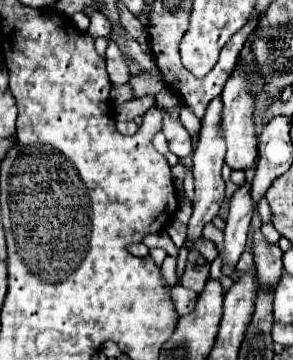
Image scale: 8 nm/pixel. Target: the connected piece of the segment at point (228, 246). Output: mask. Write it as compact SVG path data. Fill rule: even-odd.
M245 183L231 197L229 217L227 217L227 221L225 221L227 225L223 229L223 233L225 233L223 249L219 253L223 267L229 267L229 269L237 267L237 261L245 249L249 221L251 221L253 211L255 211L255 205L251 201L251 187L249 187L249 183Z

